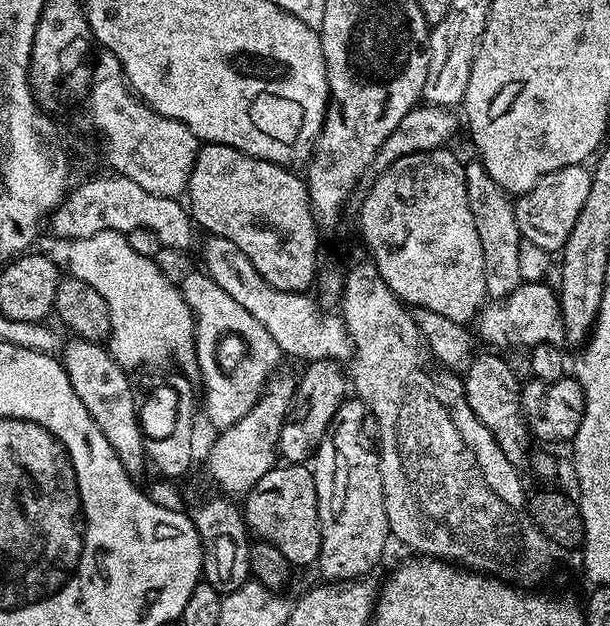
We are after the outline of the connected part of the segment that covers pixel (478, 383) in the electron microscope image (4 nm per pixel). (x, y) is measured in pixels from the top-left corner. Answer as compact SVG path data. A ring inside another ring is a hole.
M475 354L470 366L464 371L464 386L472 413L476 413L478 420L496 437L496 445L504 449L504 457L516 465L522 465L526 454L527 459L531 454L532 436L530 428L526 426L526 418L522 415L520 379L514 376L513 369L498 355Z

